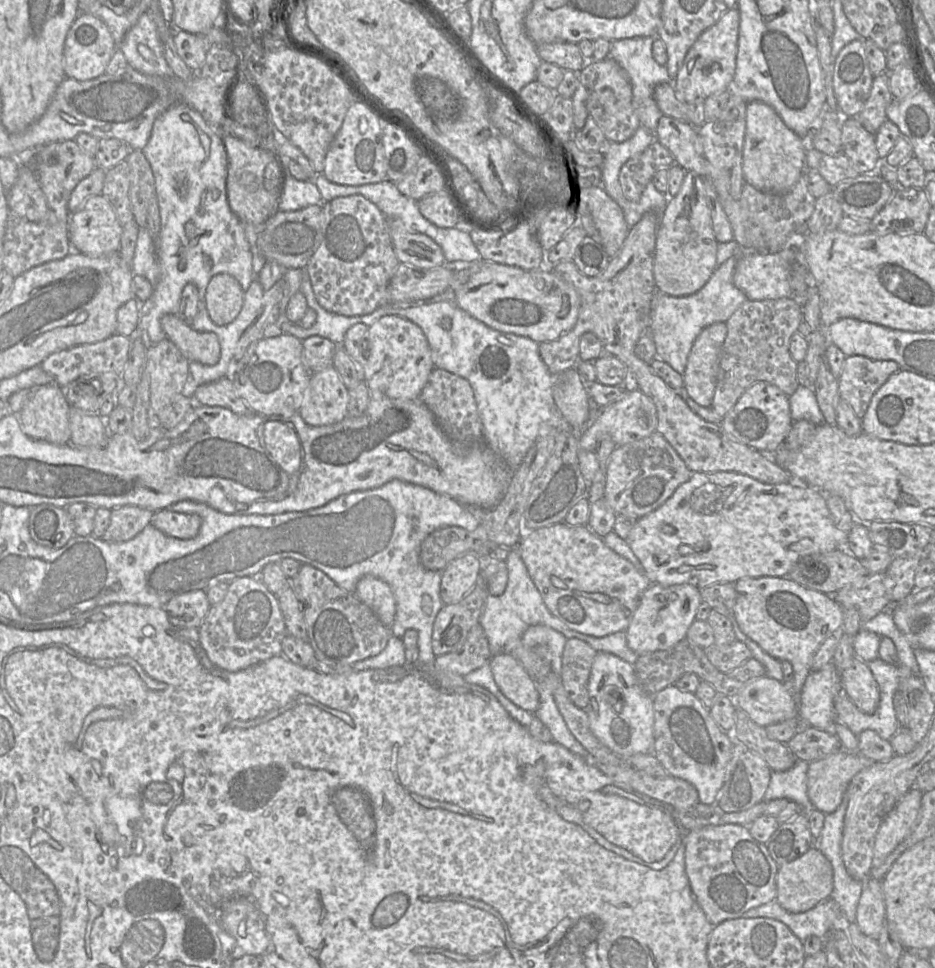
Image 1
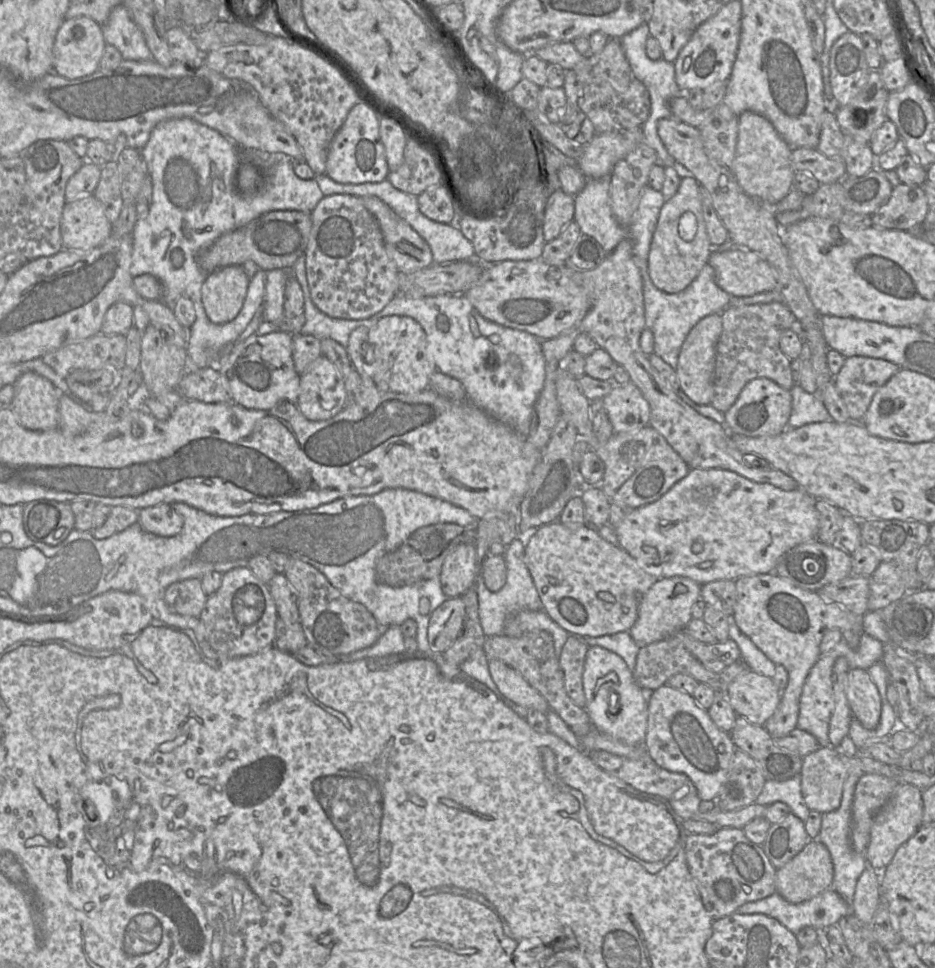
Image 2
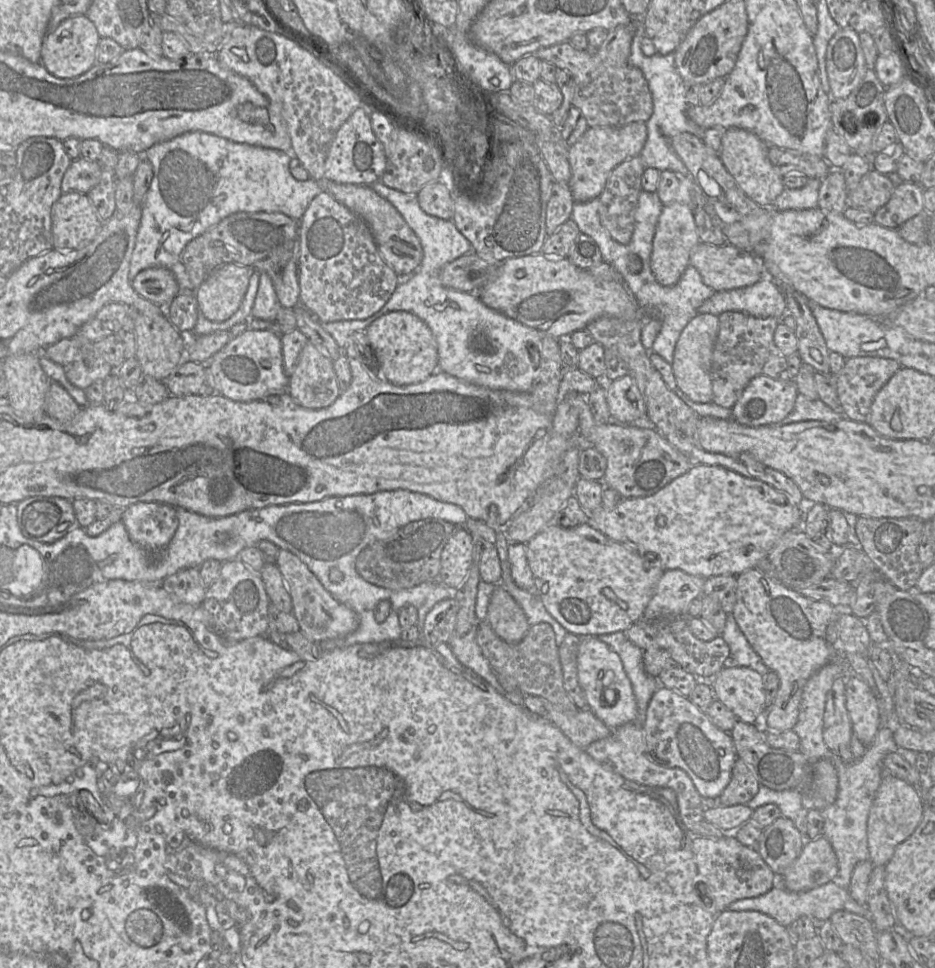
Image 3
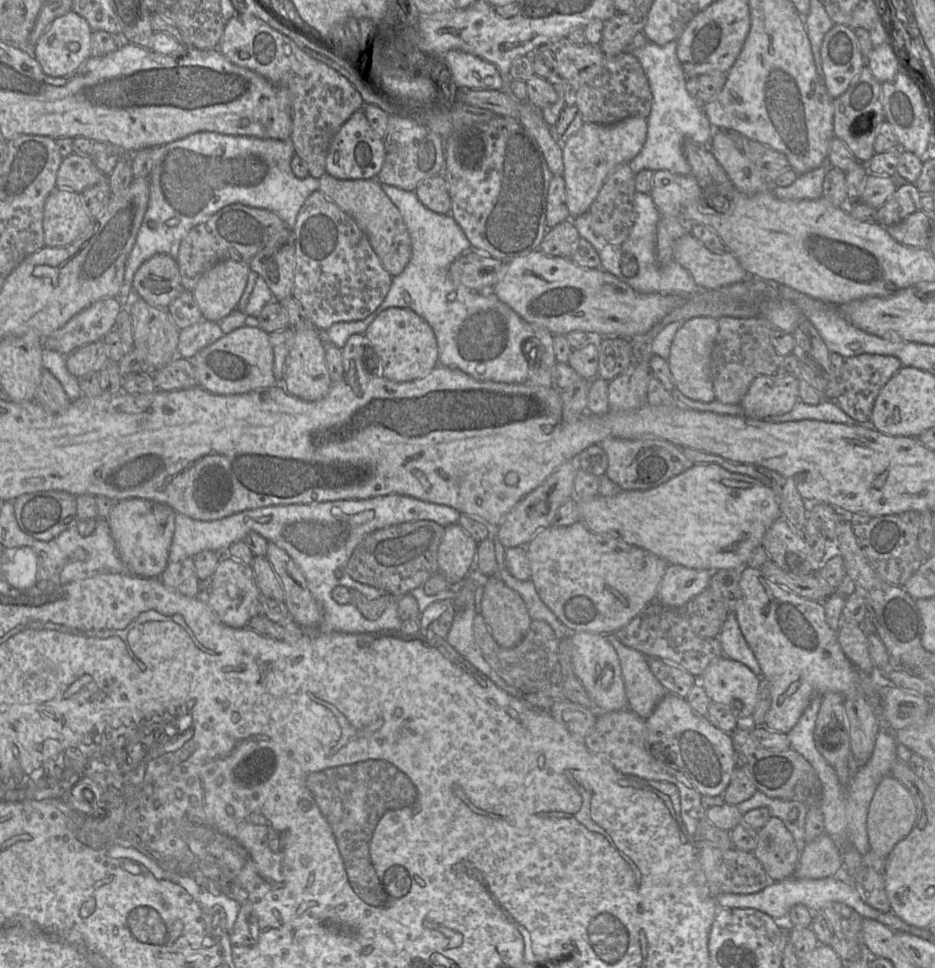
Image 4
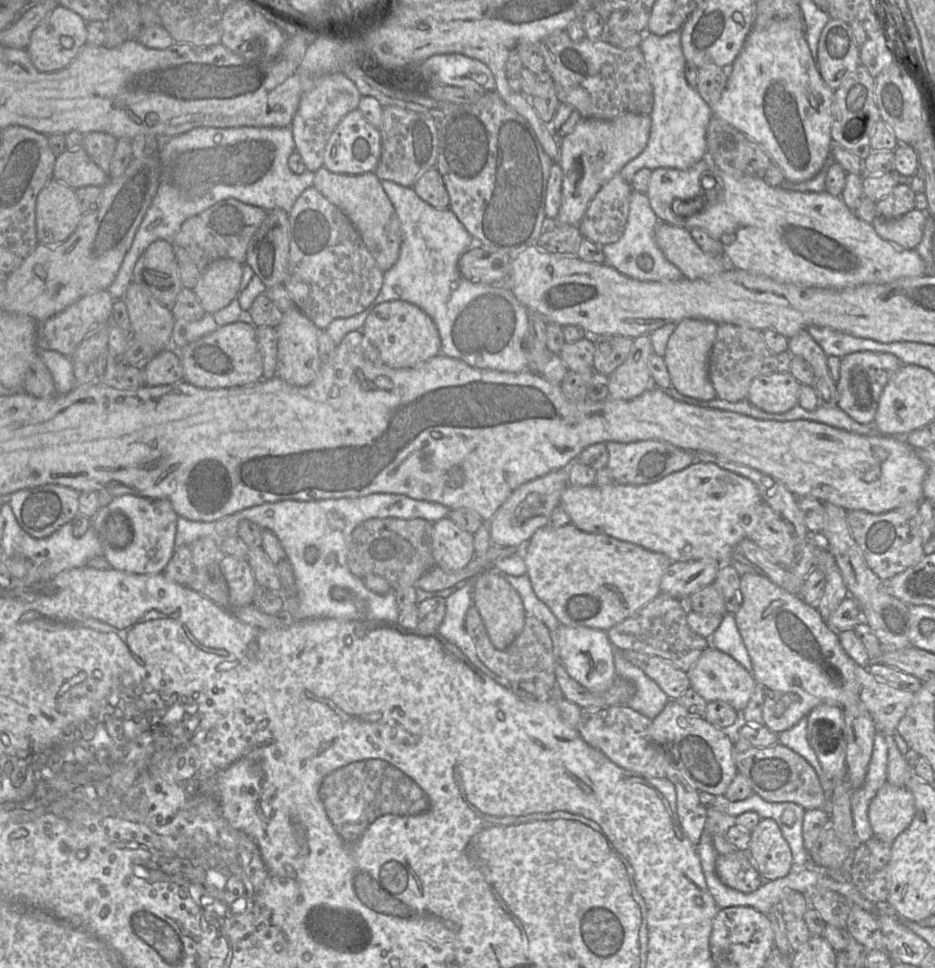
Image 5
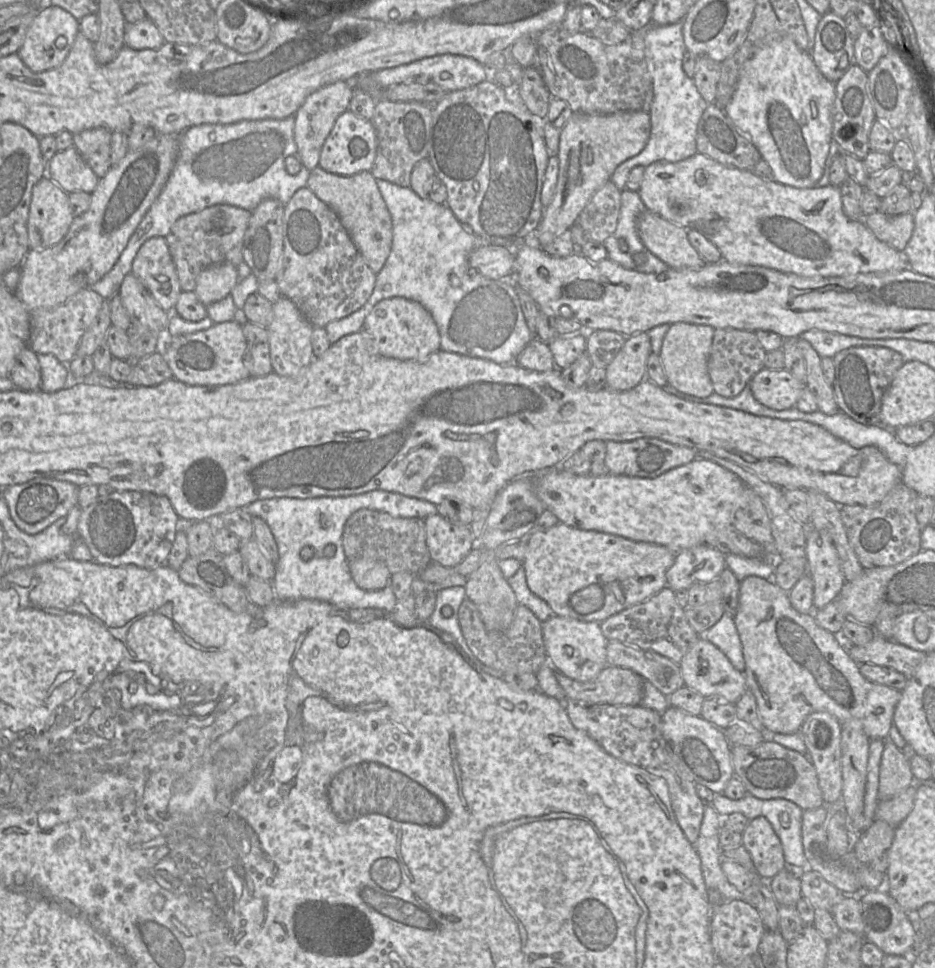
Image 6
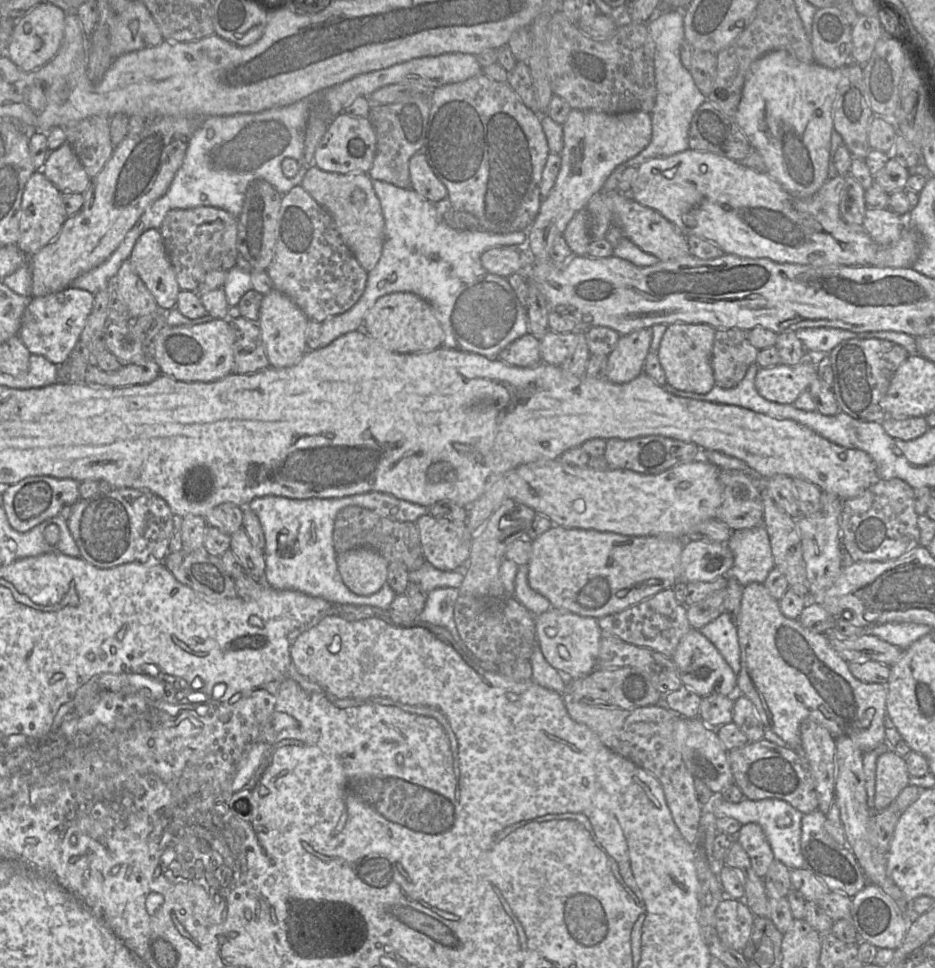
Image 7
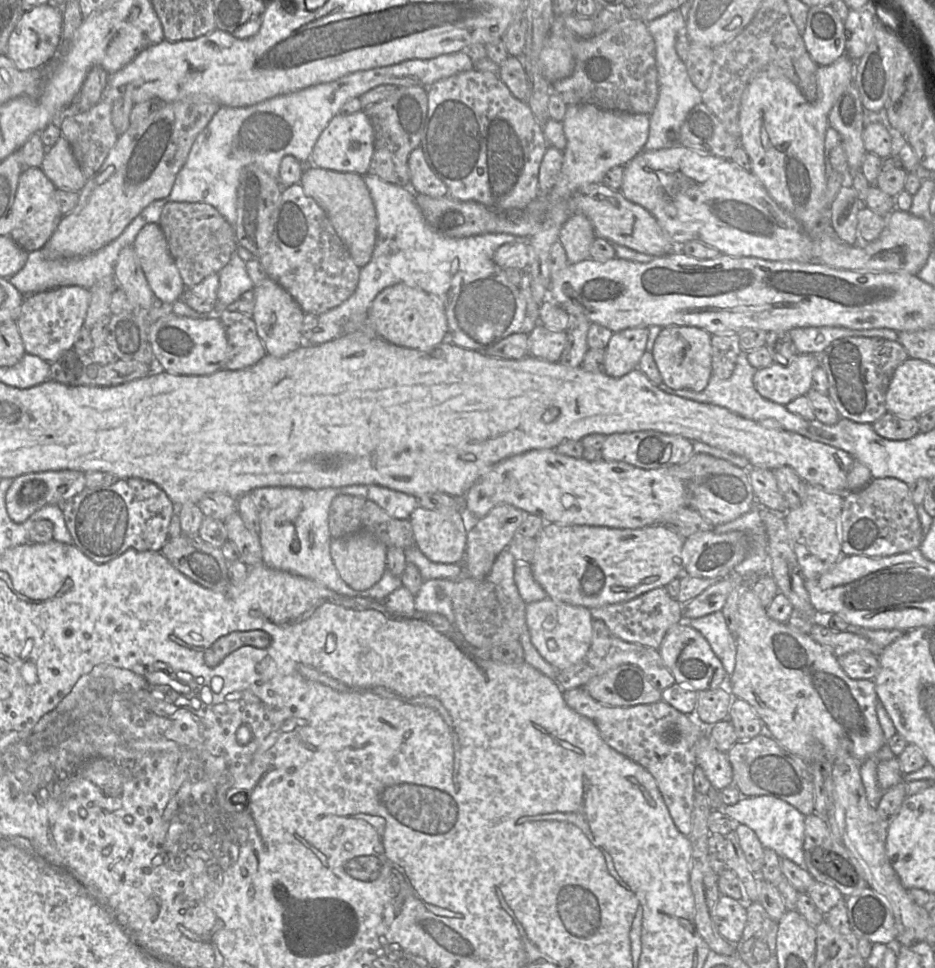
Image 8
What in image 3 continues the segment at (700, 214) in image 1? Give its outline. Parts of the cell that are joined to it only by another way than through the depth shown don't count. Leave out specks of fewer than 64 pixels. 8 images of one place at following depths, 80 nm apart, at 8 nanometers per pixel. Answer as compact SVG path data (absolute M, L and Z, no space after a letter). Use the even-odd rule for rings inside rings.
M678 202L664 205L656 226L650 259L651 271L659 284L673 286L690 265L691 251L700 242L691 206Z

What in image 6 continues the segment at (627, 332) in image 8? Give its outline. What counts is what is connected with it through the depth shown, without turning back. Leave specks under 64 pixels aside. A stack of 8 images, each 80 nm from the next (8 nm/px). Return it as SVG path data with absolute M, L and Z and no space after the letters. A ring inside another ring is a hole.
M647 332L627 337L614 360L606 367L607 386L614 391L628 391L647 378L647 359L652 353Z

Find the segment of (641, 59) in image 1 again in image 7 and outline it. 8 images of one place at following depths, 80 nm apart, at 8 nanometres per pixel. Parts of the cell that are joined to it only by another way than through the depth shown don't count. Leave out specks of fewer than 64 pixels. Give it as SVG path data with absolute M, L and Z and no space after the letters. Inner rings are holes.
M669 9L656 13L646 24L655 44L654 73L656 100L651 111L652 136L647 147L635 157L618 165L607 178L603 190L617 191L622 172L628 167L638 167L648 159L667 157L689 149L688 133L692 118L698 107L707 98L697 88L690 72L680 60L680 47L684 36L684 12L682 9Z

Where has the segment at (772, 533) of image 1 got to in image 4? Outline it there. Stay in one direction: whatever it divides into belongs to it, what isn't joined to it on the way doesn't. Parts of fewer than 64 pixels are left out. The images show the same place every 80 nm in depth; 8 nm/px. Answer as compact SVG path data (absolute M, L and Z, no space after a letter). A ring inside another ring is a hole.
M715 463L694 464L686 471L670 478L665 483L652 489L620 490L616 495L611 497L603 497L599 494L589 500L577 500L577 504L581 521L593 533L602 536L610 536L627 544L649 551L656 556L664 559L669 565L676 564L692 569L704 569L710 572L715 572L721 569L740 570L744 566L746 566L751 552L757 546L761 546L766 531L777 519L782 517L776 496L769 487L765 486L759 480L743 474L730 472Z

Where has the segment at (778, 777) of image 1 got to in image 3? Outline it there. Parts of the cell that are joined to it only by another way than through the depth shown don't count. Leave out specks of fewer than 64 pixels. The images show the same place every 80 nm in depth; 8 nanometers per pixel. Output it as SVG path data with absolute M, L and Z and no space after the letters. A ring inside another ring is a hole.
M760 785L756 796L746 803L753 811L765 804L778 806L783 817L790 819L806 840L808 811L803 807L802 793L795 789L775 791Z

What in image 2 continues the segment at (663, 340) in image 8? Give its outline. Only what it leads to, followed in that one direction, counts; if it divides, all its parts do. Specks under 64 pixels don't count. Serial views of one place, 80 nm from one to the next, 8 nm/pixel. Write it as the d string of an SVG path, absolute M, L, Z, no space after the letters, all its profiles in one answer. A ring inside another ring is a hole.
M710 314L698 321L682 344L675 370L681 390L696 404L708 405L712 402L716 344L721 333L721 314Z

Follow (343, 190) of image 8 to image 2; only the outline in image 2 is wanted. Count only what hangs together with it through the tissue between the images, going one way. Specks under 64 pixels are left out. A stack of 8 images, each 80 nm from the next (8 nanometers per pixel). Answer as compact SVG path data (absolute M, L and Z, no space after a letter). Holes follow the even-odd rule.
M373 196L362 198L366 209L377 220L385 248L401 272L411 272L433 264L426 241L382 200Z

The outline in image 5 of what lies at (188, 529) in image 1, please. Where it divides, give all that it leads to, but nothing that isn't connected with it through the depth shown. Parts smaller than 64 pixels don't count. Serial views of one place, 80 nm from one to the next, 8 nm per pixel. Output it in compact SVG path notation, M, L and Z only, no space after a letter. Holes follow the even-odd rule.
M130 494L117 496L108 505L99 507L96 514L89 519L102 545L103 556L114 569L134 574L159 574L165 569L175 549L178 515L166 499Z

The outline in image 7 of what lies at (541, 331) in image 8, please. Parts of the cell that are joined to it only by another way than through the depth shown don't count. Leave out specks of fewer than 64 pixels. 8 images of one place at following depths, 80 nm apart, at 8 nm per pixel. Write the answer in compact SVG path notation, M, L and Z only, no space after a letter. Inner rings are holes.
M548 331L540 340L541 362L560 366L573 354L578 340L576 332L556 333Z

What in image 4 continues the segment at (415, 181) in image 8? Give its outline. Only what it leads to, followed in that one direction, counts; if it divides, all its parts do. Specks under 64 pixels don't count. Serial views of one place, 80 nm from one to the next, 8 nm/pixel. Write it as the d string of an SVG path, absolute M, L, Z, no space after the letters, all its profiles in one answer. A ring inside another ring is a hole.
M441 174L424 179L414 192L419 201L429 210L441 215L451 213L448 185Z

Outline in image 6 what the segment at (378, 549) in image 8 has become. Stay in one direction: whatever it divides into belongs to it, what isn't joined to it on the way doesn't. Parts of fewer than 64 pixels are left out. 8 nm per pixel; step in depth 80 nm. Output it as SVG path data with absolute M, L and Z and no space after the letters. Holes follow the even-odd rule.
M372 559L349 562L350 574L356 585L365 591L379 591L390 586L391 573L387 566Z

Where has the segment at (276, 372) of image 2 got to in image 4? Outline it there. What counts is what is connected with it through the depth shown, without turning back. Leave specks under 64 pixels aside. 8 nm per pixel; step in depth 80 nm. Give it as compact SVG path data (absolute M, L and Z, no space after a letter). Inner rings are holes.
M243 326L224 334L213 344L199 351L190 360L196 371L199 386L220 395L235 395L276 385L274 354L269 334L259 327Z

